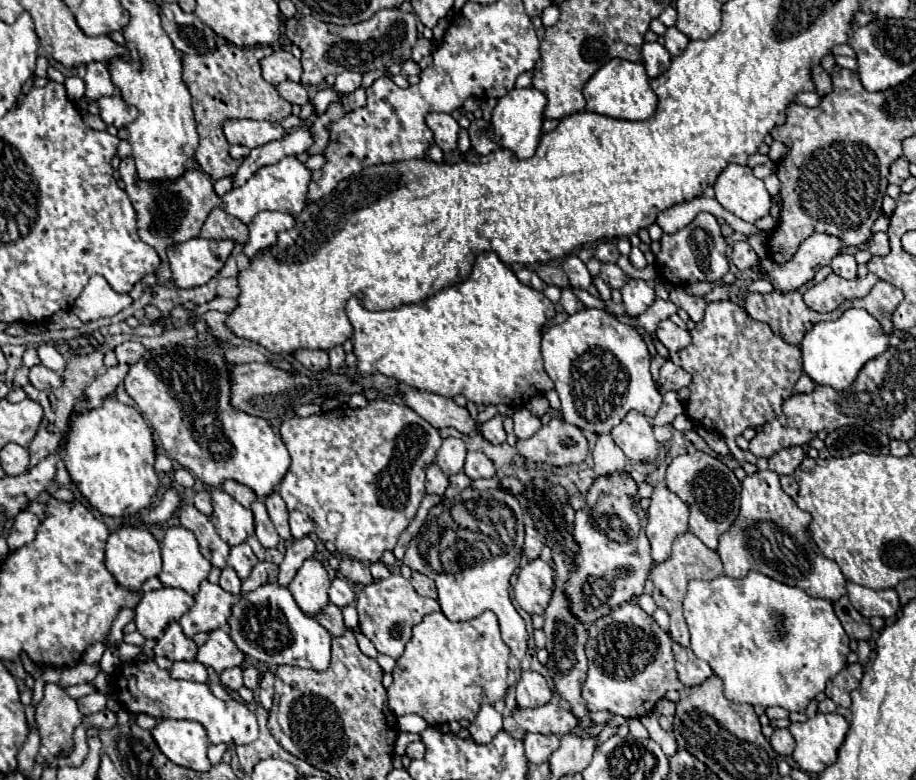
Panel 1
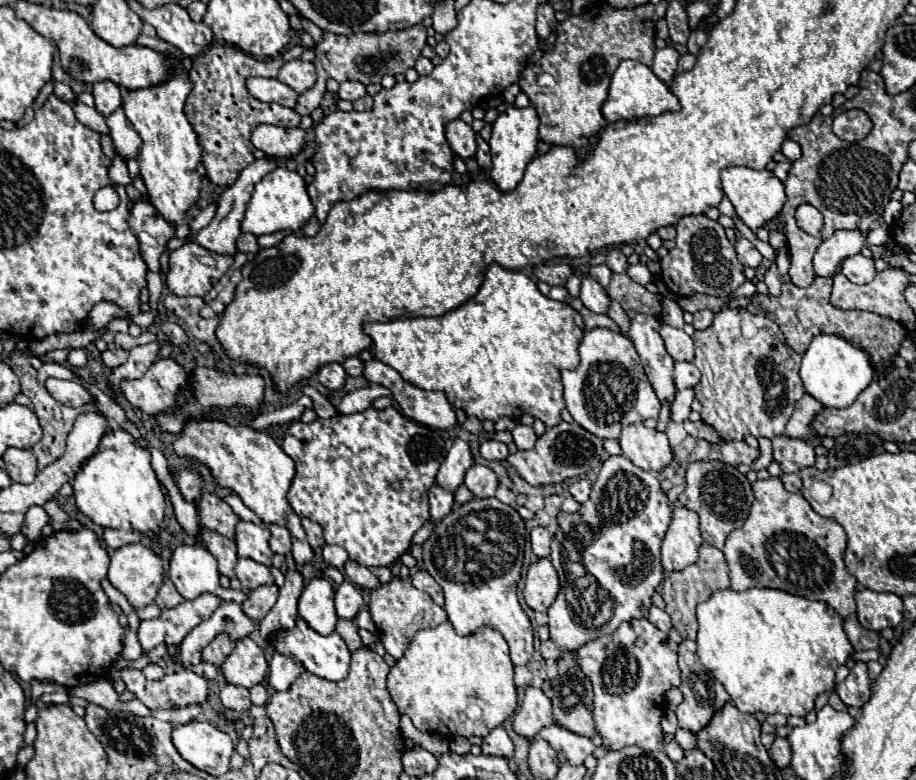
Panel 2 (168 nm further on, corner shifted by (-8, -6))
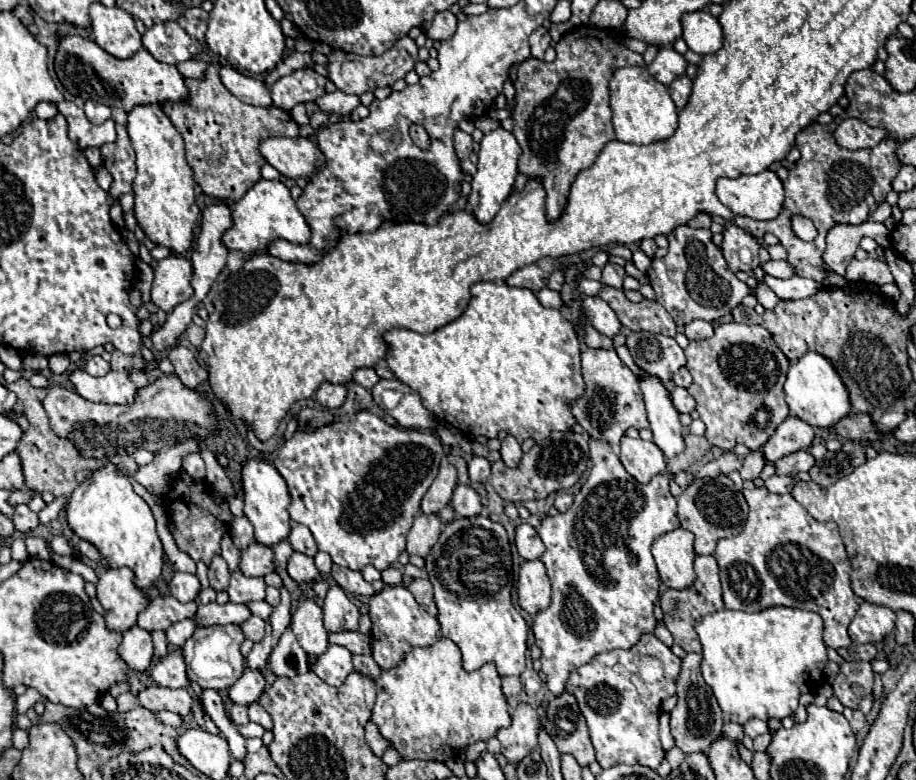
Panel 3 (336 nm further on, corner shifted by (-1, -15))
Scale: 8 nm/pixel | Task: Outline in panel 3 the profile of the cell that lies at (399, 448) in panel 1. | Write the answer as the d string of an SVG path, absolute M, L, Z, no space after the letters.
M361 410L345 424L333 422L311 434L297 430L279 450L275 468L287 482L293 498L289 506L291 520L305 524L311 530L319 550L327 552L339 566L363 570L367 564L373 564L377 570L385 570L393 566L405 550L405 538L415 516L421 512L421 498L435 480L443 456L441 440L435 434L395 428L379 416Z

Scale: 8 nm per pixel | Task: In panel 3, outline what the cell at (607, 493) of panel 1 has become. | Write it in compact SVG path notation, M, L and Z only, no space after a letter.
M589 438L591 448L591 470L575 496L573 506L559 514L547 518L539 536L545 544L545 554L541 562L547 566L547 574L553 586L553 600L547 610L541 610L533 618L535 644L541 648L541 664L547 676L547 686L555 698L565 690L569 674L593 660L595 654L609 652L615 648L629 650L643 634L653 634L657 620L653 616L655 600L659 598L659 572L651 554L651 544L679 526L677 502L669 492L669 480L673 474L657 474L649 484L641 486L623 468L619 456L611 452L607 442Z

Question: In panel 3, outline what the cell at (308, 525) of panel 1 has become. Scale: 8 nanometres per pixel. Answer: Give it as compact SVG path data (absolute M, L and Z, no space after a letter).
M295 524L293 530L291 530L291 536L289 536L289 542L293 546L295 552L301 552L305 556L315 556L317 554L317 542L311 534L311 530L303 524Z

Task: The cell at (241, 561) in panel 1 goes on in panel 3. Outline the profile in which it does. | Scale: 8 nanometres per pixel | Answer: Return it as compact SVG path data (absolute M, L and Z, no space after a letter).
M233 572L227 594L229 602L247 604L253 600L265 600L265 582L263 578L247 578L241 572Z

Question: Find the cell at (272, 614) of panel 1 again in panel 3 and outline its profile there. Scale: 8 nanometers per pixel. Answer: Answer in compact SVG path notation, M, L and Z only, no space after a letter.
M329 644L327 652L317 660L317 664L311 668L321 680L325 680L329 686L341 686L345 678L353 672L353 654L337 644Z

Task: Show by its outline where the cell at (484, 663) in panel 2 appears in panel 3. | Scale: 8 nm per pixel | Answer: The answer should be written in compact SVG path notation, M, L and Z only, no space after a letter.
M439 638L427 648L413 648L401 666L381 672L377 684L377 700L371 712L371 720L377 724L381 736L391 742L391 748L399 752L403 760L435 760L447 762L457 756L465 746L477 740L489 740L497 730L511 724L507 700L501 692L501 676L493 664L485 664L475 672L465 672L461 666L461 650L449 638Z

